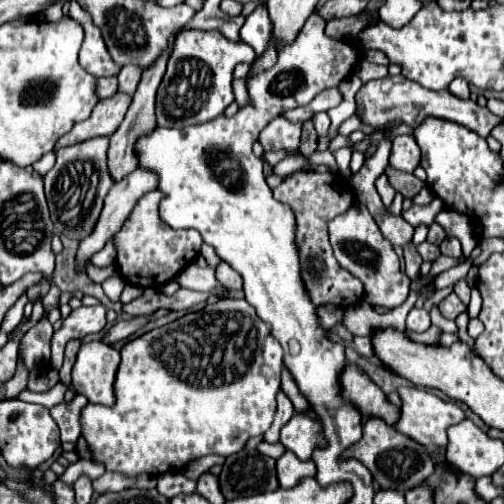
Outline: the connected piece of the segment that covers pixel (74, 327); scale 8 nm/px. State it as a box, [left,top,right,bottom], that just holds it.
[51,306,105,370]

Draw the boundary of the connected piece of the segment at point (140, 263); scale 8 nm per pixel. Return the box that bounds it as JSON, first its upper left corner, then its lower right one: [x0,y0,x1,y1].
[113,190,203,288]

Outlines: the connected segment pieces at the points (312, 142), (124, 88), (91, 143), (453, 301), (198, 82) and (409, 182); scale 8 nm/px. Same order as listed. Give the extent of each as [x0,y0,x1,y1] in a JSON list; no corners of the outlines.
[[301,120,317,156],[119,64,143,94],[43,136,113,240],[439,294,467,320],[157,30,255,128],[389,170,425,198]]

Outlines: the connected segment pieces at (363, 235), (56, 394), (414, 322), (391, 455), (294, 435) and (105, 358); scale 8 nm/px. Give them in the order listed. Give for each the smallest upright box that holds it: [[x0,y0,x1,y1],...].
[[327,200,411,308],[18,382,69,409],[407,308,431,332],[343,418,435,492],[281,414,325,460],[73,342,121,406]]

